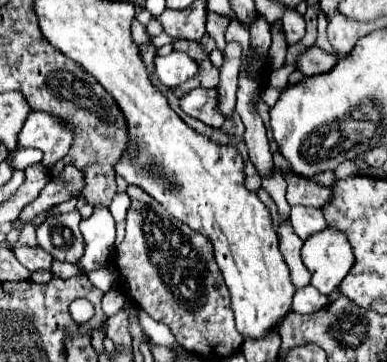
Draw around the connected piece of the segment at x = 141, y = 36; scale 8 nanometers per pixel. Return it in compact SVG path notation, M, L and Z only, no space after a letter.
M135 18L132 22L132 39L136 41L136 43L150 43L150 35L148 35L148 31L146 31L146 27L142 25L142 23L138 23L138 20Z

